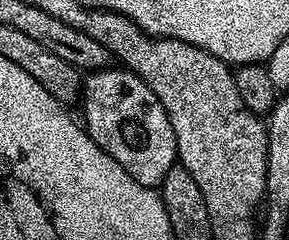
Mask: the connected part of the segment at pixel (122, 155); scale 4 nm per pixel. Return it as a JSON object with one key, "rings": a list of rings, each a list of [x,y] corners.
{"rings":[[[126,68],[96,70],[86,75],[81,86],[82,125],[87,135],[133,180],[152,188],[162,183],[169,168],[176,165],[179,149],[166,108],[159,97]]]}

